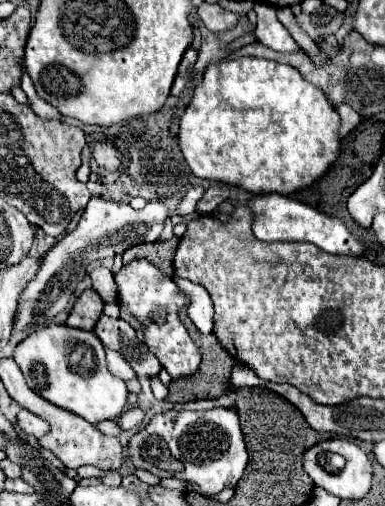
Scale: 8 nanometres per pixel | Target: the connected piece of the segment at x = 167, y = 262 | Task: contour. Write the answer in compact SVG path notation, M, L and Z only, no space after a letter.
M173 237L169 241L157 241L153 245L135 245L133 249L127 249L123 253L123 265L129 265L135 259L147 259L149 263L153 263L157 269L161 269L161 273L165 273L167 277L173 277L173 255L175 249L179 245L179 239Z

